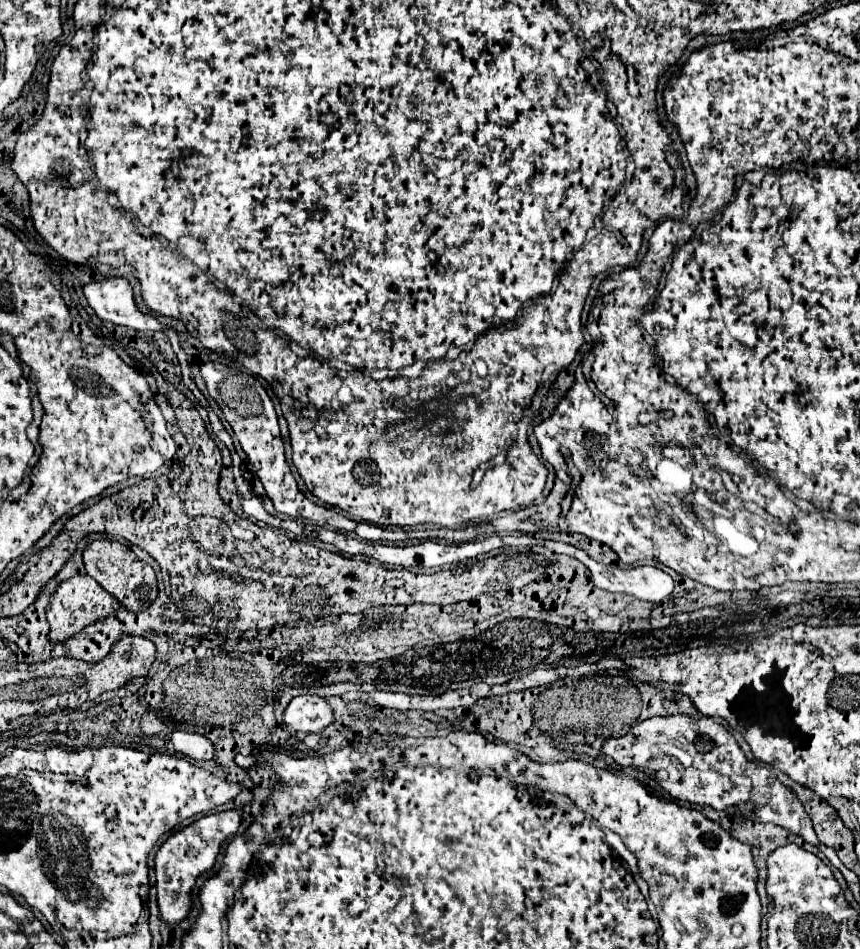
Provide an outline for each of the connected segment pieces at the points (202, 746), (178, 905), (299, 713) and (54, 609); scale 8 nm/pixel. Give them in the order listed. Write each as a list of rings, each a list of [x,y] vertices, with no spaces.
[[[173,731],[171,743],[177,753],[187,755],[191,759],[197,759],[197,761],[213,761],[215,759],[215,747],[205,735]]]
[[[223,811],[215,815],[201,817],[193,821],[191,825],[183,827],[181,831],[173,833],[157,851],[155,855],[155,875],[157,875],[157,899],[159,899],[159,911],[161,919],[169,925],[181,921],[187,917],[191,907],[191,889],[195,885],[197,875],[211,871],[215,857],[219,853],[221,843],[227,837],[233,837],[239,829],[241,813],[239,811]]]
[[[317,695],[295,697],[287,705],[283,719],[291,731],[303,731],[303,733],[319,733],[329,723],[335,721],[327,701]]]
[[[89,575],[83,577],[73,577],[67,579],[59,585],[57,593],[51,597],[49,609],[47,609],[47,621],[51,623],[51,631],[49,631],[49,639],[53,643],[63,643],[69,637],[73,637],[75,633],[83,631],[87,625],[95,623],[97,619],[103,619],[111,613],[115,613],[119,609],[119,601],[107,593],[95,579],[91,579]]]

